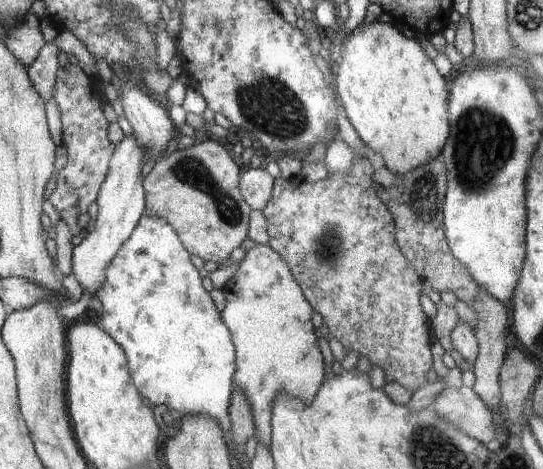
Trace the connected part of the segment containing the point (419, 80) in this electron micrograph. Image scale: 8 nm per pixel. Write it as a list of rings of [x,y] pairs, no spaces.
[[[375,20],[372,24],[362,24],[358,28],[355,28],[349,36],[342,36],[340,31],[331,37],[332,40],[337,41],[341,45],[342,61],[337,66],[337,70],[334,78],[334,90],[336,96],[343,110],[347,113],[347,118],[361,140],[367,146],[367,148],[373,149],[378,152],[385,160],[385,165],[393,173],[409,173],[412,169],[422,166],[429,160],[436,158],[444,148],[446,139],[449,135],[448,113],[447,113],[447,100],[449,97],[449,90],[447,90],[447,84],[445,78],[439,74],[437,68],[434,66],[433,60],[427,57],[424,48],[416,39],[406,38],[393,23],[382,23],[379,20]]]

